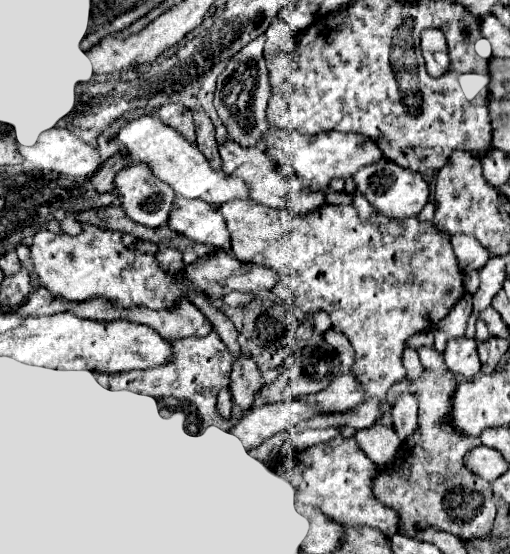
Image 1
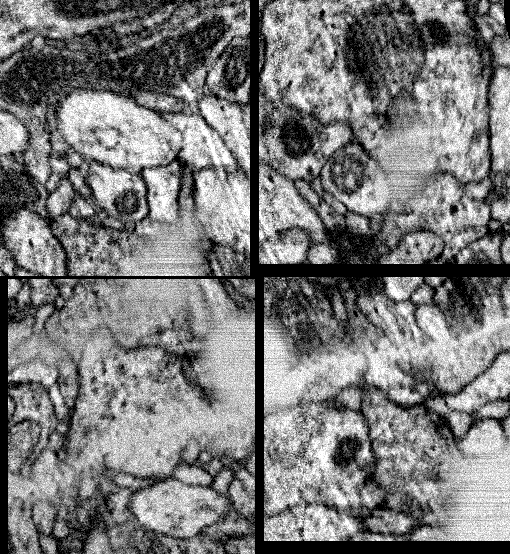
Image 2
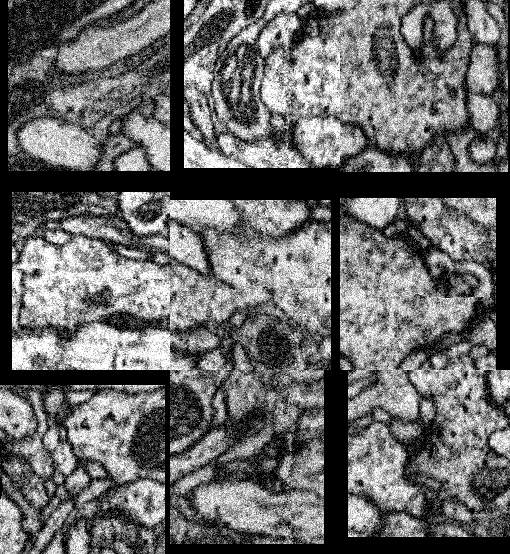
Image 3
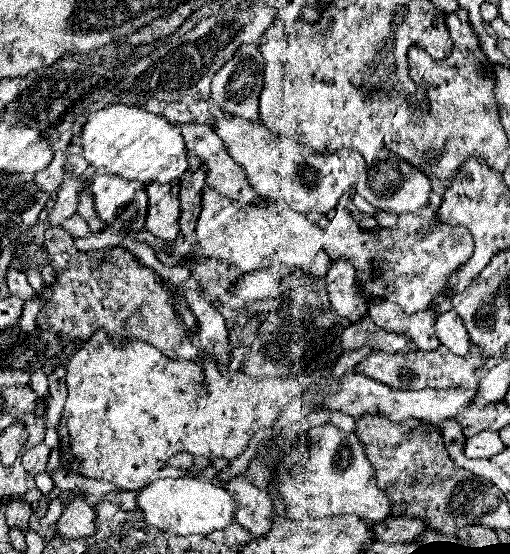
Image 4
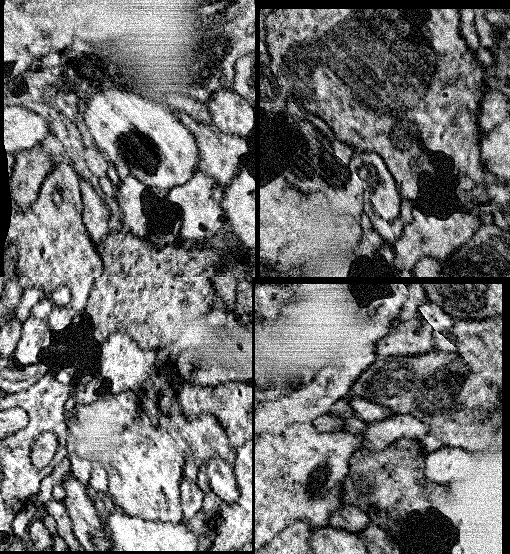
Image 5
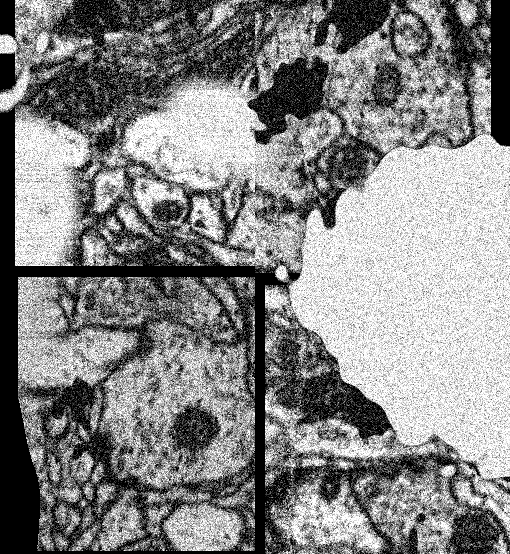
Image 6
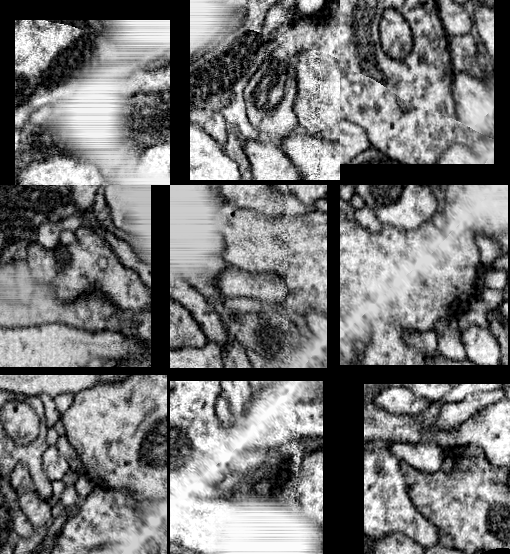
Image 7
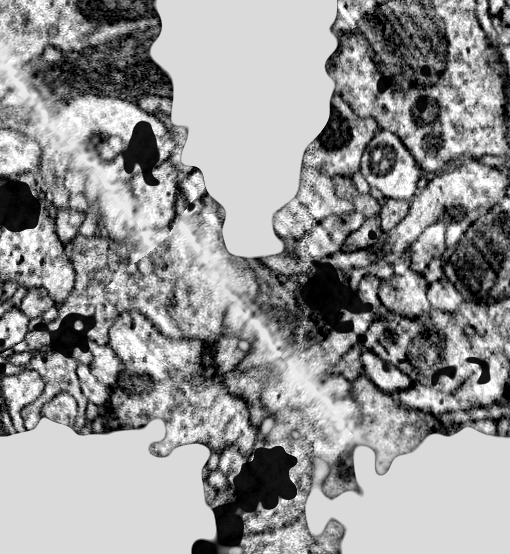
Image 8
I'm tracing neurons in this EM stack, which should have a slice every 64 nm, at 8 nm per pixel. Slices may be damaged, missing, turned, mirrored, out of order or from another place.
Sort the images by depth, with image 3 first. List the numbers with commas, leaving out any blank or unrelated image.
3, 1, 7, 6, 4, 2, 8, 5

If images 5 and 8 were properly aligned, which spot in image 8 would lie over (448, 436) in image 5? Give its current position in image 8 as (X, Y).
(456, 404)

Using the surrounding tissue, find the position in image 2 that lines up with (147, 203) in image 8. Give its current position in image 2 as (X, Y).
(156, 194)

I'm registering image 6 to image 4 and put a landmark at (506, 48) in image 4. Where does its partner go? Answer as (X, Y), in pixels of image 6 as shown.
(484, 39)

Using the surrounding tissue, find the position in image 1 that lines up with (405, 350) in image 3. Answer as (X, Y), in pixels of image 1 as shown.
(404, 338)

